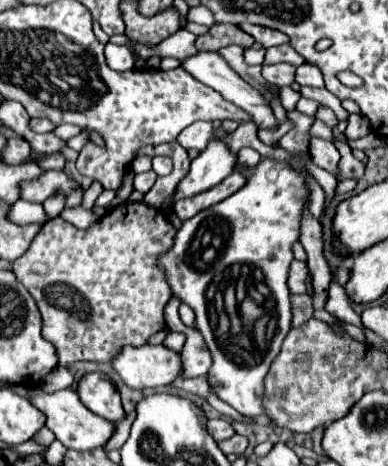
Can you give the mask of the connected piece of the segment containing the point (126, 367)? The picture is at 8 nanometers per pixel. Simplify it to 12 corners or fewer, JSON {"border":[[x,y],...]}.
{"border":[[126,345],[112,367],[130,389],[158,389],[180,375],[164,345]]}

